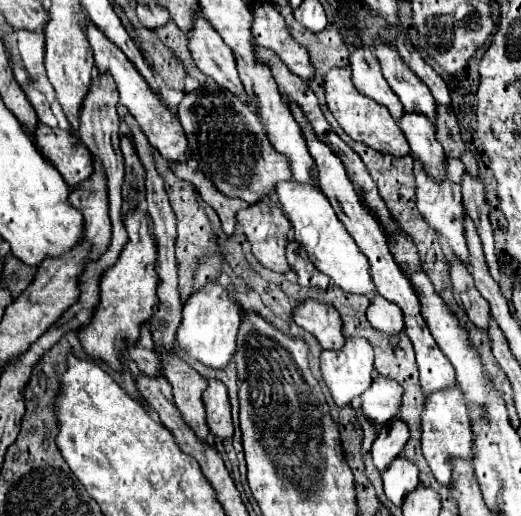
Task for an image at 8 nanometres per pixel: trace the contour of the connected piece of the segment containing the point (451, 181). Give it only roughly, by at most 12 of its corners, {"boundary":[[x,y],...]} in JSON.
{"boundary":[[414,156],[418,210],[466,260],[464,164],[446,158],[432,180]]}

